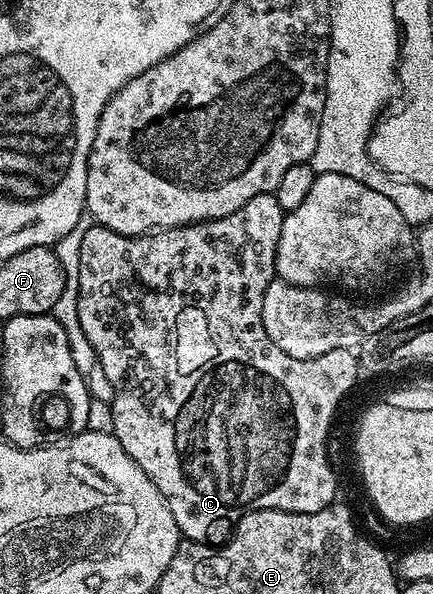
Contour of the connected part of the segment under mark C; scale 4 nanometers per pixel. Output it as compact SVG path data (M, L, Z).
M275 193L259 194L254 196L254 200L246 200L246 204L242 204L242 208L238 208L238 212L230 212L230 216L211 218L209 222L191 222L188 226L175 226L169 230L154 230L150 234L139 234L137 238L122 236L118 232L110 232L110 228L92 224L82 236L82 256L80 257L80 271L78 272L78 324L82 324L82 332L86 332L86 340L90 340L90 344L94 344L99 373L104 373L104 378L108 381L109 388L112 389L111 433L116 435L118 444L122 444L122 448L126 448L130 460L134 460L134 464L138 464L138 468L142 468L142 472L146 472L146 476L150 476L154 488L158 488L158 492L162 492L162 496L168 501L168 507L178 524L181 535L190 542L203 542L206 546L214 547L223 546L227 543L234 529L234 524L239 522L242 514L248 514L252 510L285 510L286 512L302 512L303 514L322 512L322 508L331 506L338 498L336 474L332 471L331 464L328 463L328 429L332 426L332 417L335 416L340 401L351 392L352 385L356 382L358 358L353 351L335 350L310 360L298 360L294 356L286 356L286 352L282 352L282 348L278 348L278 344L274 344L274 340L270 340L270 336L266 336L266 328L262 324L262 296L268 285L272 283L273 278L276 277L278 236L282 236L282 220L285 213L286 211L278 204Z

